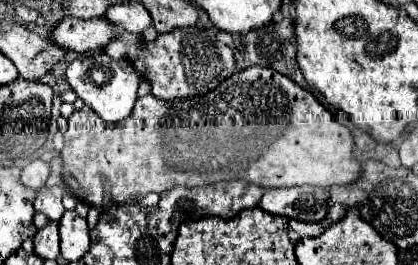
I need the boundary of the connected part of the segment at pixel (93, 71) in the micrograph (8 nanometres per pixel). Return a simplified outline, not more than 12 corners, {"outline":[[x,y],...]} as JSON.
{"outline":[[105,54],[67,66],[77,96],[109,124],[131,114],[139,72]]}

